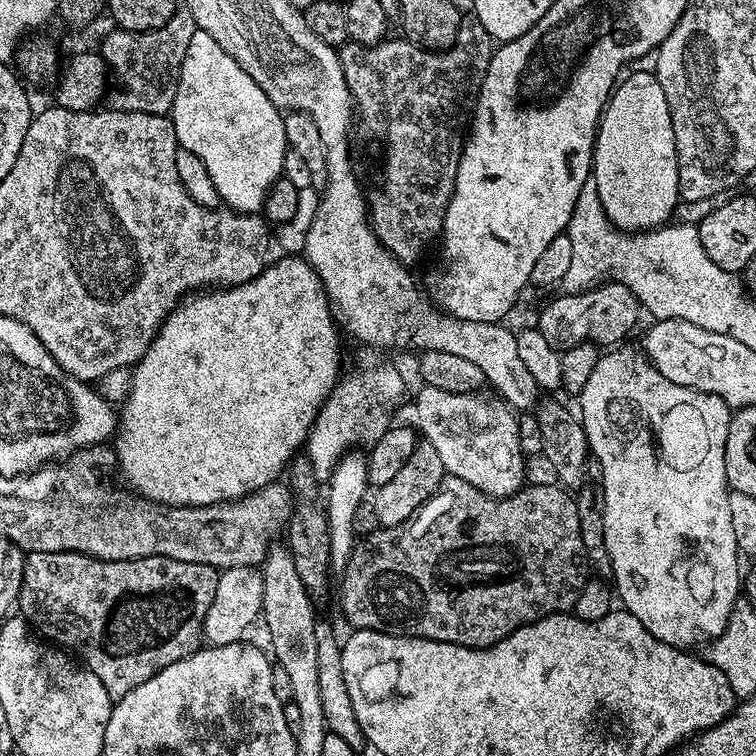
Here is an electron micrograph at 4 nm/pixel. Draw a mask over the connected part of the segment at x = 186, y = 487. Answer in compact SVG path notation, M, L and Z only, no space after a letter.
M281 255L279 259L268 265L256 279L246 282L245 284L234 284L231 286L216 286L211 290L200 290L195 294L189 295L180 301L172 313L160 323L160 329L156 331L156 336L152 339L151 346L146 350L143 358L135 364L131 369L132 384L129 386L128 396L125 397L122 407L118 412L118 427L114 433L114 445L116 444L116 460L120 463L120 472L124 475L124 480L132 488L140 488L139 495L145 500L151 500L154 504L166 504L170 508L197 508L198 506L206 506L207 504L222 504L230 500L241 500L243 496L249 496L252 492L256 492L259 488L264 488L268 484L275 484L281 479L280 476L285 475L286 469L291 465L294 457L305 447L308 439L308 431L312 429L312 423L316 420L316 415L320 412L320 407L328 401L333 388L336 387L341 379L340 372L340 336L341 329L336 323L336 318L332 314L332 306L328 302L328 296L324 293L322 282L318 278L318 274L308 265L308 261L299 255Z

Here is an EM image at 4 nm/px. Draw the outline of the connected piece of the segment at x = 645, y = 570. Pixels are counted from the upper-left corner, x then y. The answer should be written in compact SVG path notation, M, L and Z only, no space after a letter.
M616 346L616 347L613 347L613 348L612 348L612 349L611 349L611 350L608 350L608 351L605 351L605 352L604 352L604 353L603 353L603 355L601 355L601 357L600 357L600 361L599 361L599 362L598 362L598 366L594 366L594 370L593 370L593 372L591 372L591 374L590 374L590 382L586 382L586 386L582 386L582 390L581 390L581 391L580 391L580 394L579 394L579 397L578 397L578 403L580 403L580 410L579 410L579 409L578 409L578 417L579 417L579 422L580 422L580 424L581 424L581 425L582 425L582 426L583 426L583 428L584 428L584 430L585 430L585 437L586 437L586 439L587 439L587 440L588 440L588 451L589 451L589 453L591 453L591 455L592 455L592 456L593 456L593 457L594 457L594 460L595 460L595 463L597 463L597 464L599 464L599 465L600 465L600 469L601 469L601 470L602 470L602 486L603 486L603 487L604 487L604 521L605 521L605 522L606 522L606 550L607 550L607 551L608 551L608 557L609 557L609 558L610 558L610 562L611 562L611 563L612 563L612 575L611 575L611 579L612 579L612 580L613 580L613 581L615 581L615 580L616 580L616 592L617 592L617 593L616 593L616 592L615 592L615 595L616 595L616 596L617 596L617 597L618 597L618 600L619 600L619 596L618 596L618 595L620 595L620 600L621 600L621 602L622 602L622 603L624 603L624 604L621 604L621 605L622 605L622 608L623 608L623 611L626 611L626 612L629 612L629 613L630 613L630 614L634 614L634 618L638 618L638 622L642 622L642 626L646 626L646 630L650 630L650 634L654 634L654 638L658 638L658 639L659 639L659 640L661 640L661 641L662 641L662 642L666 642L666 643L667 643L667 644L668 644L668 645L669 645L669 646L670 646L670 647L671 647L671 648L678 648L678 649L681 649L681 650L696 650L696 647L698 647L698 646L699 646L699 644L701 644L701 646L707 646L707 645L709 645L709 644L711 644L711 643L712 643L712 641L713 641L713 640L716 640L716 639L717 639L717 638L718 638L718 637L719 637L719 636L721 636L721 635L722 635L722 634L723 634L723 633L724 633L724 631L725 631L725 630L726 630L726 626L727 626L727 625L728 625L728 619L729 619L729 618L730 618L730 614L731 614L731 613L732 613L732 608L733 608L733 607L734 607L734 605L735 605L735 604L737 604L737 602L738 602L738 601L739 601L739 600L740 600L740 599L741 599L741 596L742 596L742 567L741 567L741 568L740 568L740 562L742 562L742 555L741 555L741 552L740 552L740 550L739 550L739 548L738 548L738 546L737 546L737 545L736 545L736 544L734 544L734 543L733 543L733 542L732 542L732 543L729 543L729 544L728 544L728 545L727 545L727 546L728 546L728 552L723 552L723 548L724 548L724 544L723 544L723 542L722 542L722 541L720 541L720 532L724 532L724 534L731 534L731 533L732 533L732 531L733 531L733 523L732 523L732 522L731 522L731 518L730 518L730 502L729 502L729 501L728 501L728 495L729 495L729 493L730 493L730 489L729 489L729 486L728 486L728 479L727 479L727 478L726 478L726 434L727 434L727 433L728 433L728 431L729 431L729 430L730 430L730 422L731 422L731 421L732 421L732 414L733 414L733 409L731 409L731 408L729 408L729 407L728 407L728 404L727 404L727 403L726 403L726 402L722 402L722 398L718 398L718 397L717 397L717 396L715 396L715 395L714 395L714 394L706 394L706 393L705 393L705 392L699 392L699 391L698 391L698 390L694 390L694 389L693 389L693 388L687 388L687 387L686 387L686 386L678 386L678 382L670 382L670 381L669 381L669 380L667 380L667 379L666 379L666 378L662 378L662 374L658 374L658 370L657 370L657 369L656 369L656 367L654 367L654 366L653 366L653 364L651 364L651 363L650 363L650 362L649 362L649 361L648 361L648 357L647 357L647 356L645 356L645 355L644 355L644 353L643 353L643 351L641 351L641 349L640 349L640 348L639 348L639 347L636 347L636 348L624 348L624 347L628 347L628 346Z

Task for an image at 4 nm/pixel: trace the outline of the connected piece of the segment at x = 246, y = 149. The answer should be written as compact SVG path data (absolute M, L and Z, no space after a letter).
M197 30L194 38L190 38L170 119L177 145L202 158L221 201L237 212L259 213L270 186L281 179L284 153L289 151L284 116L281 109L276 108L266 94L262 94L262 86L258 86L258 82L254 82L254 78L250 78L250 74L246 74L246 70L242 70L242 66L238 66L238 62L234 62L234 58L226 54L214 38L210 38L210 34Z

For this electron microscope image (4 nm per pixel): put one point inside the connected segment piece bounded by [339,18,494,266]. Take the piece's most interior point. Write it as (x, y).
(420, 103)

